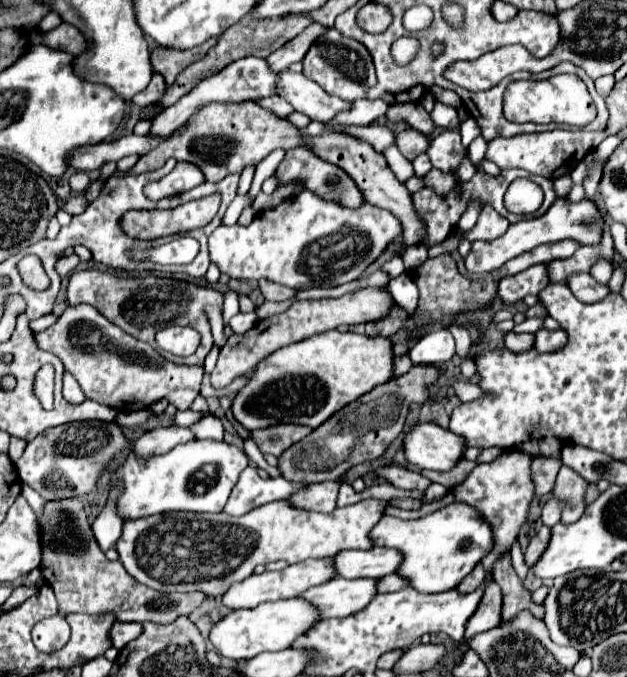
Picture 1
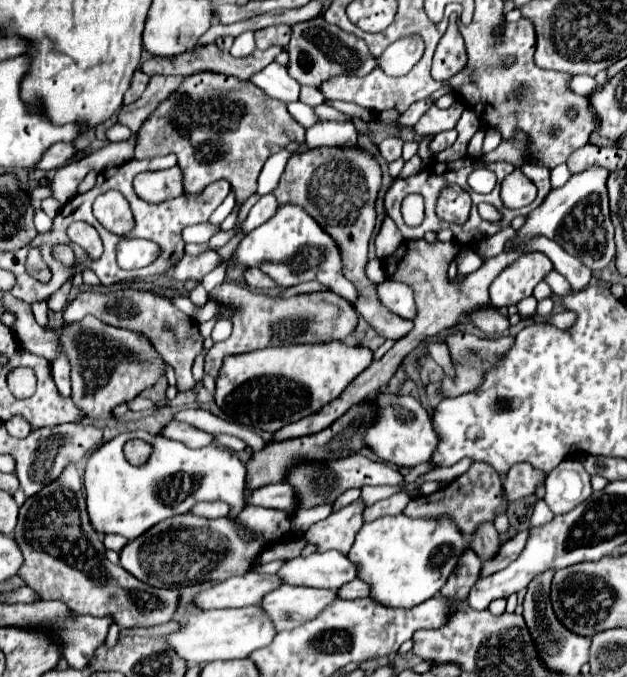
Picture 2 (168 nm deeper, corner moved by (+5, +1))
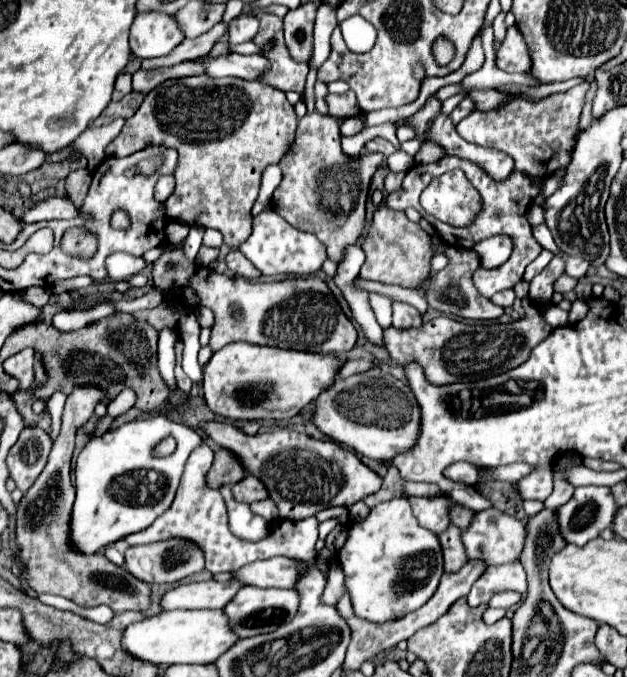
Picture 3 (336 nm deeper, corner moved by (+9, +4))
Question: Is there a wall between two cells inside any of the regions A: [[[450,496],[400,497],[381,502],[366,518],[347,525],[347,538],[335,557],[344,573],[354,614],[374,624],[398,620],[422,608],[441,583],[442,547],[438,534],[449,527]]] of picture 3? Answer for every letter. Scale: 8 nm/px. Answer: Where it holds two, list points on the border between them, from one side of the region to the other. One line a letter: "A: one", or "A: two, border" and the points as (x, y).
A: two, border (407, 497), (406, 499), (415, 519), (436, 535)

